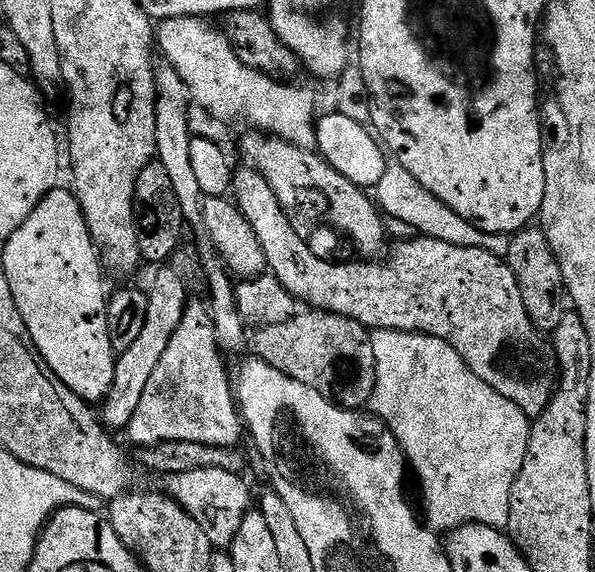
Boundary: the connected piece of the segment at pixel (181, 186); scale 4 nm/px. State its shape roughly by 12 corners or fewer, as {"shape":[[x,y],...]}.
{"shape":[[156,69],[156,159],[186,225],[201,222],[183,78]]}

